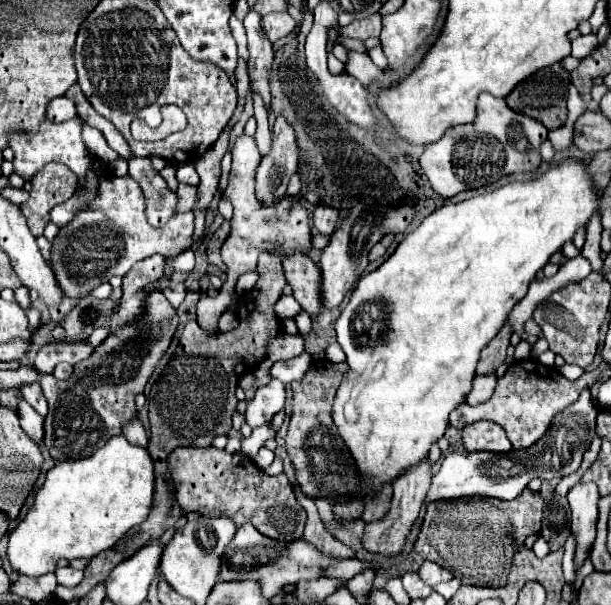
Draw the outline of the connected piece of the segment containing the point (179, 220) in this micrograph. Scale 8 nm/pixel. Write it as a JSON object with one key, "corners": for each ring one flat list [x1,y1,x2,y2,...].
{"corners":[[99,171,97,177,97,193,95,199,89,201,87,209,79,211,73,221,59,227,59,233,51,241,51,259,49,265,55,273,55,279,61,287,61,291,71,299,83,299,91,295,91,291,103,283,107,283,111,277,125,277,127,271,141,259,149,255,163,255,173,257,181,251,185,251,191,245,191,233,193,233,193,213,177,213,163,229,155,229,145,219,145,199,141,193,141,187,131,177,115,177]]}

